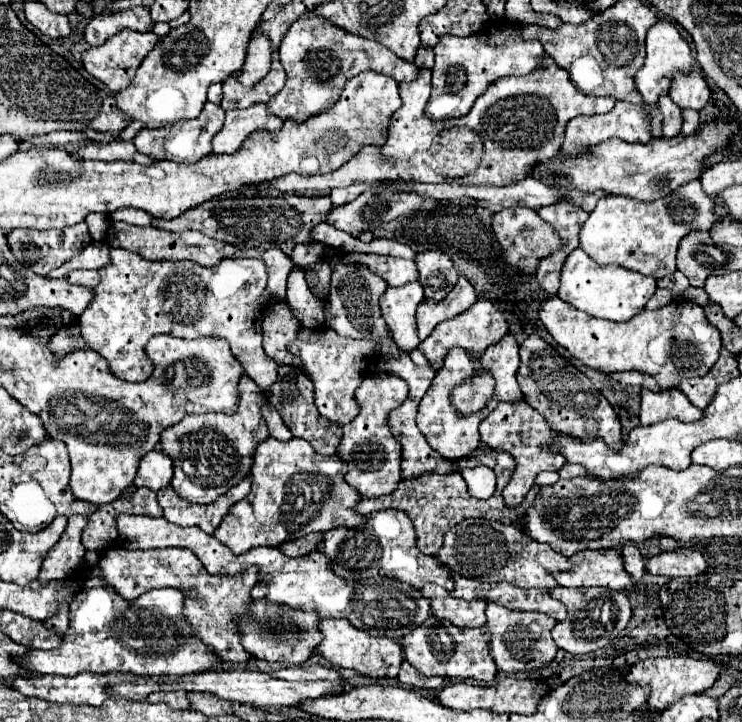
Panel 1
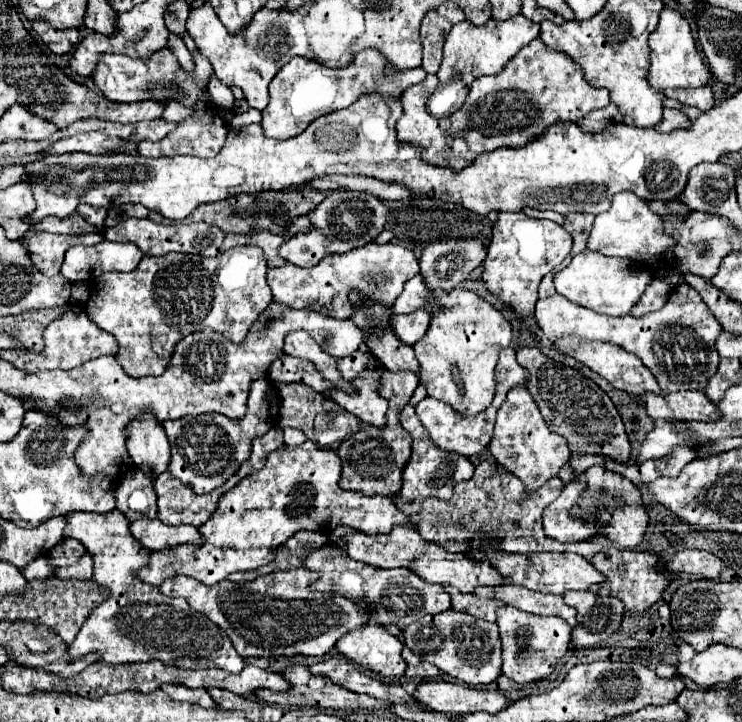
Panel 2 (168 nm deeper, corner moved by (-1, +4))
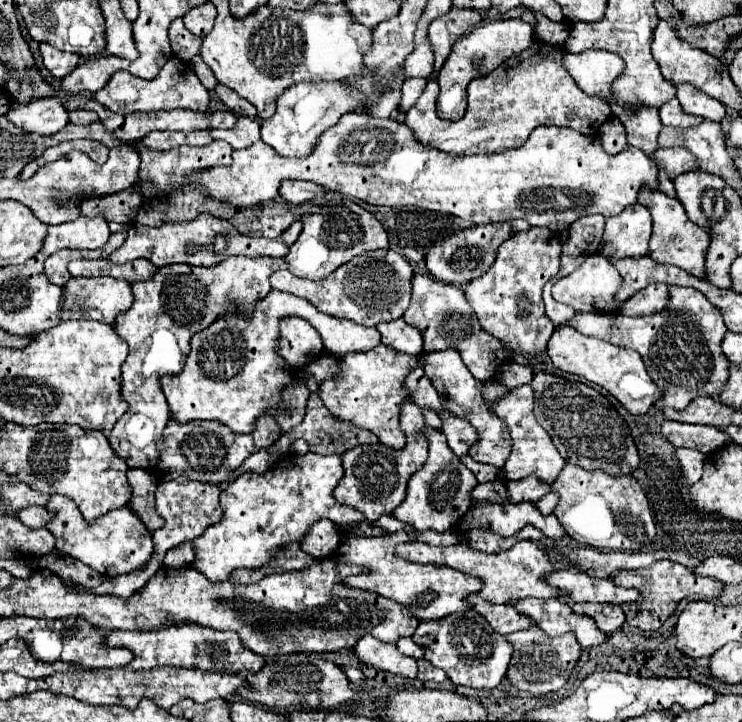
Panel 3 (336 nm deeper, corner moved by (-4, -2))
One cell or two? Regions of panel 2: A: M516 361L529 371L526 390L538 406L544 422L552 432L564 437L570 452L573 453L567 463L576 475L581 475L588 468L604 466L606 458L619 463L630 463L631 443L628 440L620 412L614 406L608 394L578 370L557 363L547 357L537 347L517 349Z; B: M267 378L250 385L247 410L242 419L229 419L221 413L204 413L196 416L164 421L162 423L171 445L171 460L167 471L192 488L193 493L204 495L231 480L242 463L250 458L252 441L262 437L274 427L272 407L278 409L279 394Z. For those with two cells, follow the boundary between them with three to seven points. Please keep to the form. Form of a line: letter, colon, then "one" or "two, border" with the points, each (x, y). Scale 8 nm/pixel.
A: two, border (574, 456), (598, 454), (605, 458)
B: one

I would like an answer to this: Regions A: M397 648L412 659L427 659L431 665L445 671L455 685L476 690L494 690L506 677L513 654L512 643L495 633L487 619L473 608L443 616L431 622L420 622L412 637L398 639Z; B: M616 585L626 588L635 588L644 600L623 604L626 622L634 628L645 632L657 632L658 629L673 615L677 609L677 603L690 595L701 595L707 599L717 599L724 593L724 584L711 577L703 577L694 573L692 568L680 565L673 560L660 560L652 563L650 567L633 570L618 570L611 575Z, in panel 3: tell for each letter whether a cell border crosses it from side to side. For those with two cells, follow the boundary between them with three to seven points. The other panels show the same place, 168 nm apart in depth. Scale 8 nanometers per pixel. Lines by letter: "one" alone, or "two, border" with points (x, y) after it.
A: two, border (412, 637), (414, 642), (419, 643), (423, 647), (424, 657)
B: one

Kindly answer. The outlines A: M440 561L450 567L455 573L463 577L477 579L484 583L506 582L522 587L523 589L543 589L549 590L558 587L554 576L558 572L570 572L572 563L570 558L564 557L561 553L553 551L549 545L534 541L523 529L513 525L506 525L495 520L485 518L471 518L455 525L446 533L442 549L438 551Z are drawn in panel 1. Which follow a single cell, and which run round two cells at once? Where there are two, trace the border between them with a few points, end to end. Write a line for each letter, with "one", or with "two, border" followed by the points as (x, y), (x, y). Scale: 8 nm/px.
A: one

